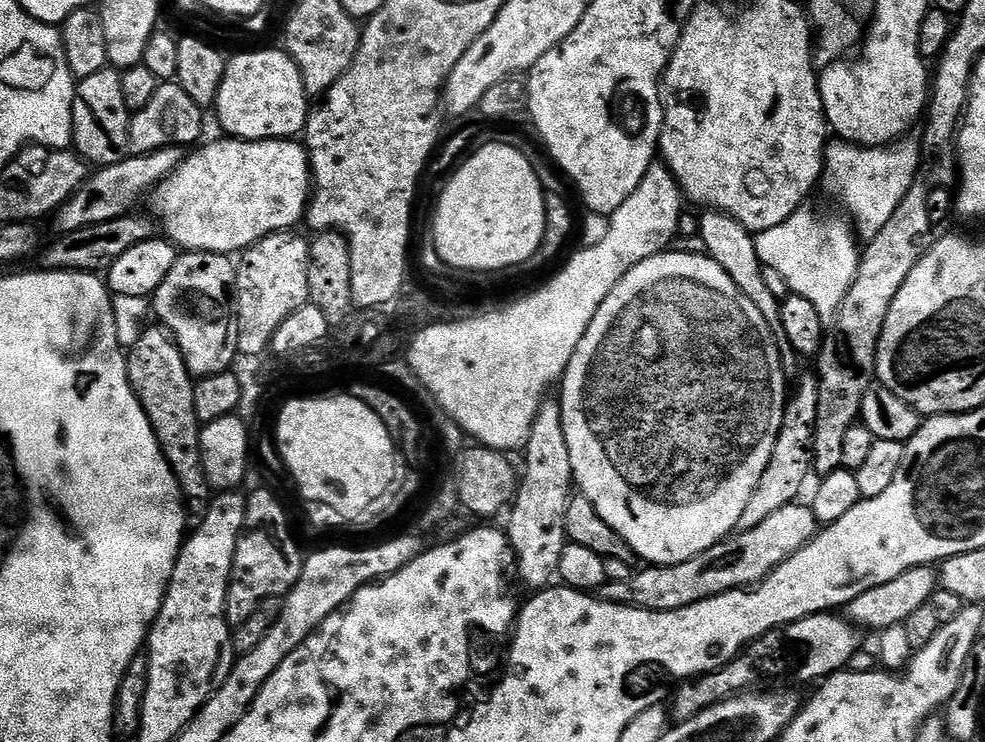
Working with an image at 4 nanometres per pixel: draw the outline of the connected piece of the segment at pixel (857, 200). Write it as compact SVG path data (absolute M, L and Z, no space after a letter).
M909 134L895 140L893 144L884 145L882 148L863 148L861 144L852 144L849 140L839 138L833 139L825 147L822 188L825 188L829 196L838 203L845 204L848 207L848 212L852 215L854 224L859 234L863 237L863 241L867 242L878 236L882 227L886 226L887 222L890 222L891 216L894 215L894 210L898 210L902 198L906 198L910 186L914 186L914 182L921 175L921 143L922 140L919 135Z

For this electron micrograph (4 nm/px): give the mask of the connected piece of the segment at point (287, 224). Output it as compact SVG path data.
M223 138L216 140L213 144L207 142L201 143L189 157L188 155L181 161L181 165L159 184L152 189L147 197L147 211L153 217L157 218L158 228L167 239L176 245L177 249L187 250L189 252L222 252L225 254L240 254L244 249L251 248L252 245L259 242L275 232L287 232L297 227L296 223L305 219L308 210L308 201L312 191L312 170L308 166L308 150L303 143L295 139L286 140L237 140L235 138Z

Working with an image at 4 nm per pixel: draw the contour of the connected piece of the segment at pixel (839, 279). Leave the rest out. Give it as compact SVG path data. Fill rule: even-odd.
M809 210L795 212L786 222L757 233L755 250L763 267L776 270L787 280L789 291L813 303L819 317L830 324L846 298L848 287L856 277L861 249L856 248L852 232L844 224L832 224L828 216L815 216Z

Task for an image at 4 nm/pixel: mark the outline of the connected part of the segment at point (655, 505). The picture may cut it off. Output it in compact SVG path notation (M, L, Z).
M665 250L646 258L646 262L638 262L638 266L627 272L618 286L614 286L598 314L594 314L590 330L586 330L582 342L578 342L578 350L574 350L574 358L570 358L568 369L558 384L562 434L566 434L570 470L579 495L590 498L602 522L617 532L645 565L686 562L710 550L736 532L738 518L742 518L742 510L746 510L746 502L750 502L750 494L754 494L754 486L758 486L758 478L762 478L762 470L766 470L768 452L765 449L779 434L784 417L784 368L786 364L776 347L776 336L766 326L766 318L758 314L758 306L754 306L738 286L734 286L730 274L726 274L726 270L722 270L722 266L707 254Z

